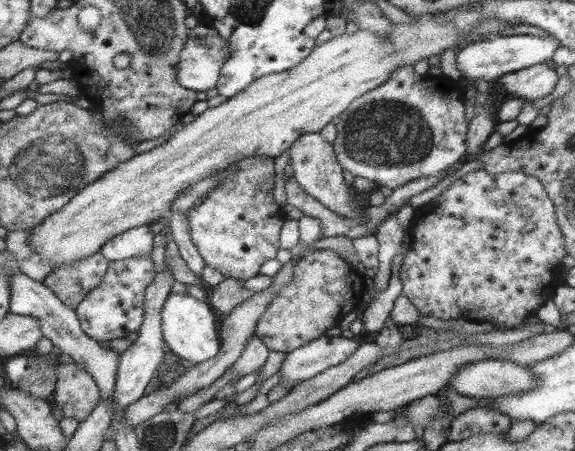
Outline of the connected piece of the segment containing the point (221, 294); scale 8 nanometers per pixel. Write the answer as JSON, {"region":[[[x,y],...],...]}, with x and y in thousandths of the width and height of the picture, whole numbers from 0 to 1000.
{"region":[[[407,616],[390,619],[377,636],[372,636],[369,659],[365,659],[365,676],[372,678],[381,696],[395,698],[403,694],[414,676],[424,674],[428,665],[447,654],[426,641],[421,625],[407,621]]]}

